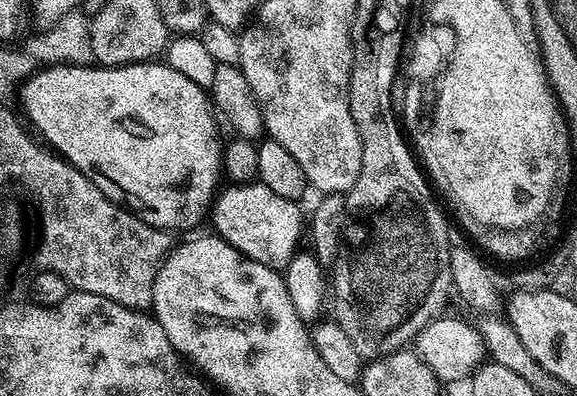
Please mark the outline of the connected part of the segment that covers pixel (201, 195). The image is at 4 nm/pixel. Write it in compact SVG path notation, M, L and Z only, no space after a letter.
M161 60L131 62L128 66L101 66L100 68L96 65L93 65L94 67L73 65L46 65L43 69L31 74L27 78L24 86L20 89L19 97L21 96L21 102L25 105L25 110L29 113L30 120L33 121L34 127L32 126L32 129L60 157L70 162L79 172L83 172L83 176L90 178L95 184L95 188L99 188L99 192L103 192L113 202L119 203L119 205L124 206L125 209L132 212L135 216L139 216L139 220L143 220L160 230L168 230L170 232L189 230L192 226L199 225L204 218L206 221L207 215L210 213L215 201L215 195L219 190L217 181L222 181L223 178L223 171L221 169L223 141L221 142L220 136L217 135L217 122L219 123L219 118L215 113L215 107L210 95L207 93L206 87L200 86L194 80L189 80L187 76L183 76L183 72L177 71Z

